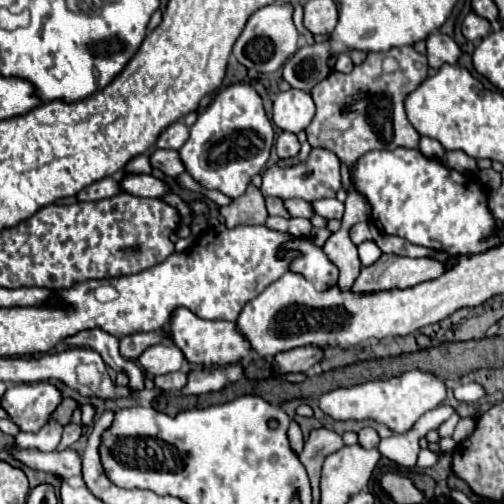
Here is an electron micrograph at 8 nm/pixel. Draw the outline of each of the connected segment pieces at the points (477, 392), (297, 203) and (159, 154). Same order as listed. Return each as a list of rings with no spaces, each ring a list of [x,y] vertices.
[[[468,382],[468,384],[462,384],[460,388],[454,390],[454,396],[460,400],[460,402],[466,402],[466,404],[474,404],[478,402],[480,398],[486,396],[484,388],[478,384],[478,382]]]
[[[290,198],[290,200],[284,200],[284,208],[288,210],[290,216],[302,216],[302,218],[310,218],[314,216],[310,204],[306,200],[298,200],[298,198]]]
[[[156,148],[154,152],[150,152],[150,164],[152,164],[152,168],[162,170],[170,178],[176,178],[178,174],[184,172],[182,160],[178,158],[176,150],[160,150],[160,148]]]

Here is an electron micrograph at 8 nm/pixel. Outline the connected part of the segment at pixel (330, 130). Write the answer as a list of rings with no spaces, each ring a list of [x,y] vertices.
[[[412,46],[394,48],[390,50],[390,56],[398,60],[398,70],[392,74],[382,70],[386,54],[370,52],[368,58],[360,66],[354,66],[350,74],[334,70],[326,80],[314,86],[310,94],[316,104],[316,114],[306,128],[310,146],[332,150],[348,166],[374,148],[418,148],[420,134],[410,126],[402,102],[406,94],[426,78],[428,62],[426,56],[418,54]]]

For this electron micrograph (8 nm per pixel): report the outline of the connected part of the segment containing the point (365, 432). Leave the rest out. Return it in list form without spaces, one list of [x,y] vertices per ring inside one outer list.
[[[362,428],[362,430],[358,432],[358,444],[360,444],[362,448],[376,448],[378,442],[380,442],[380,436],[376,434],[374,428]]]

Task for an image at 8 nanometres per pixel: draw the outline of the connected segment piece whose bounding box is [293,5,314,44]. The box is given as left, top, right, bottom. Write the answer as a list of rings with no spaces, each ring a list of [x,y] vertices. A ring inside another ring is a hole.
[[[297,5],[294,6],[294,12],[293,12],[293,22],[299,32],[302,32],[304,36],[306,36],[307,42],[314,42],[314,38],[312,38],[312,34],[304,27],[303,23],[303,15],[304,15],[304,9],[303,6]]]

